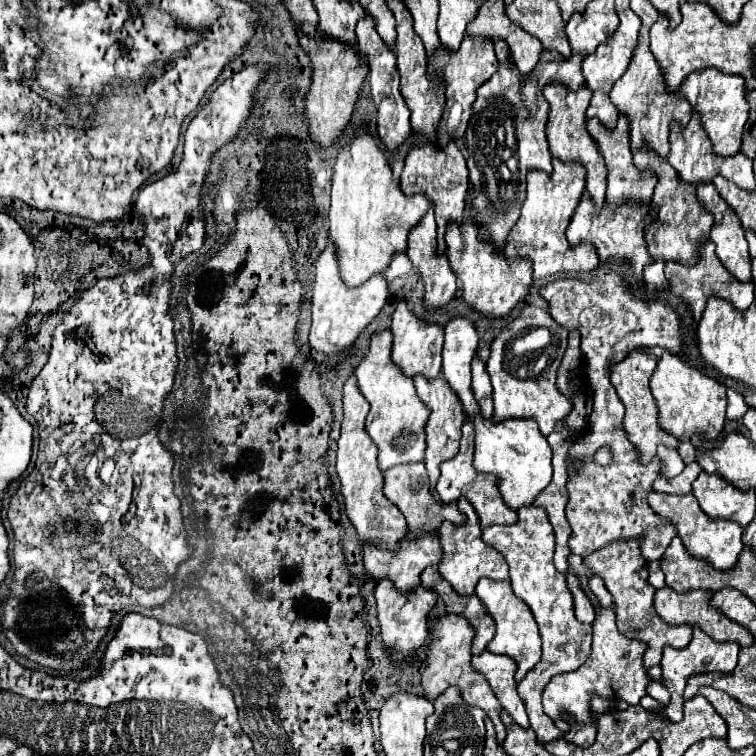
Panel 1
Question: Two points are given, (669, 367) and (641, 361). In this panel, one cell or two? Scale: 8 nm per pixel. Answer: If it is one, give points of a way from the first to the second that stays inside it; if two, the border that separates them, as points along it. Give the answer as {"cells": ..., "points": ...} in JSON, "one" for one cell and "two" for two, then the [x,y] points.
{"cells":"two","points":[[659,359],[658,367],[650,380],[650,388],[659,410],[660,426],[665,431],[676,436],[679,441]]}

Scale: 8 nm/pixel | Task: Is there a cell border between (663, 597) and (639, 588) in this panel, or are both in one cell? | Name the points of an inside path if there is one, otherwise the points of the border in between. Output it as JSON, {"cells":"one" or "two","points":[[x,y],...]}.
{"cells":"two","points":[[655,589],[653,595],[653,605],[655,611],[660,615],[660,618],[663,618],[666,622],[668,622],[668,624],[691,624],[693,627]]}

